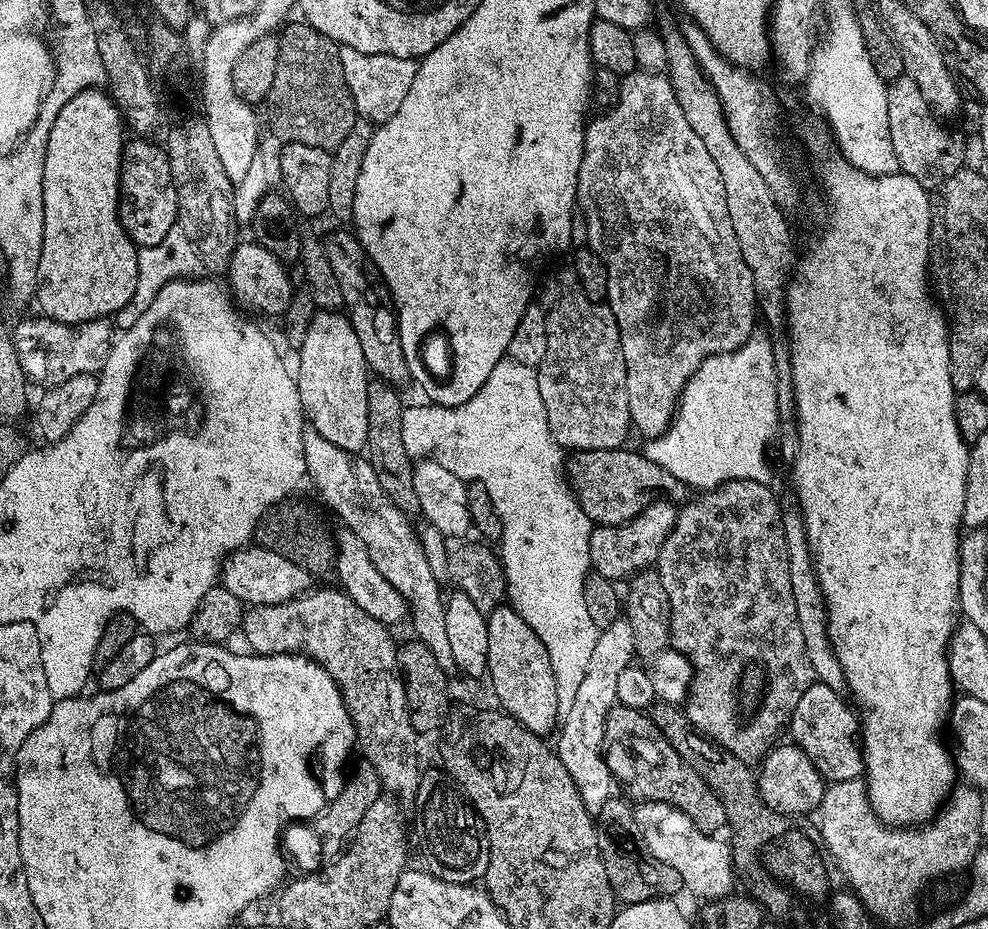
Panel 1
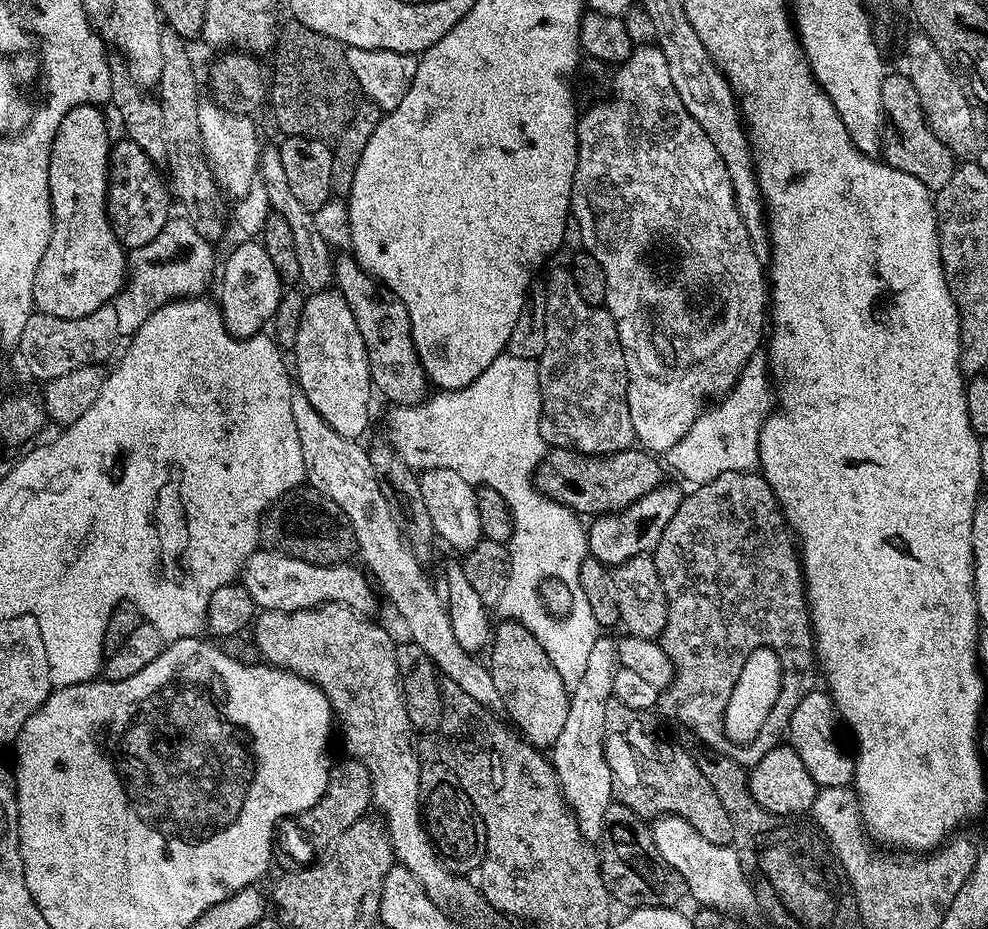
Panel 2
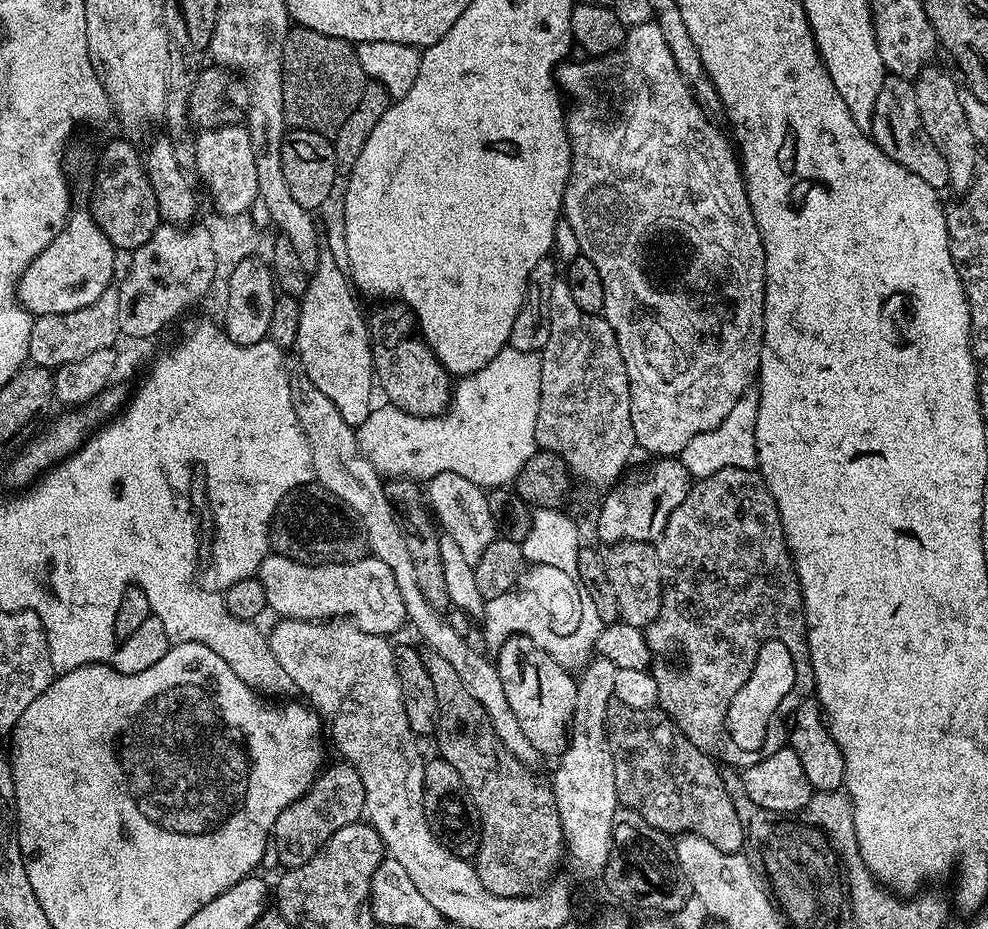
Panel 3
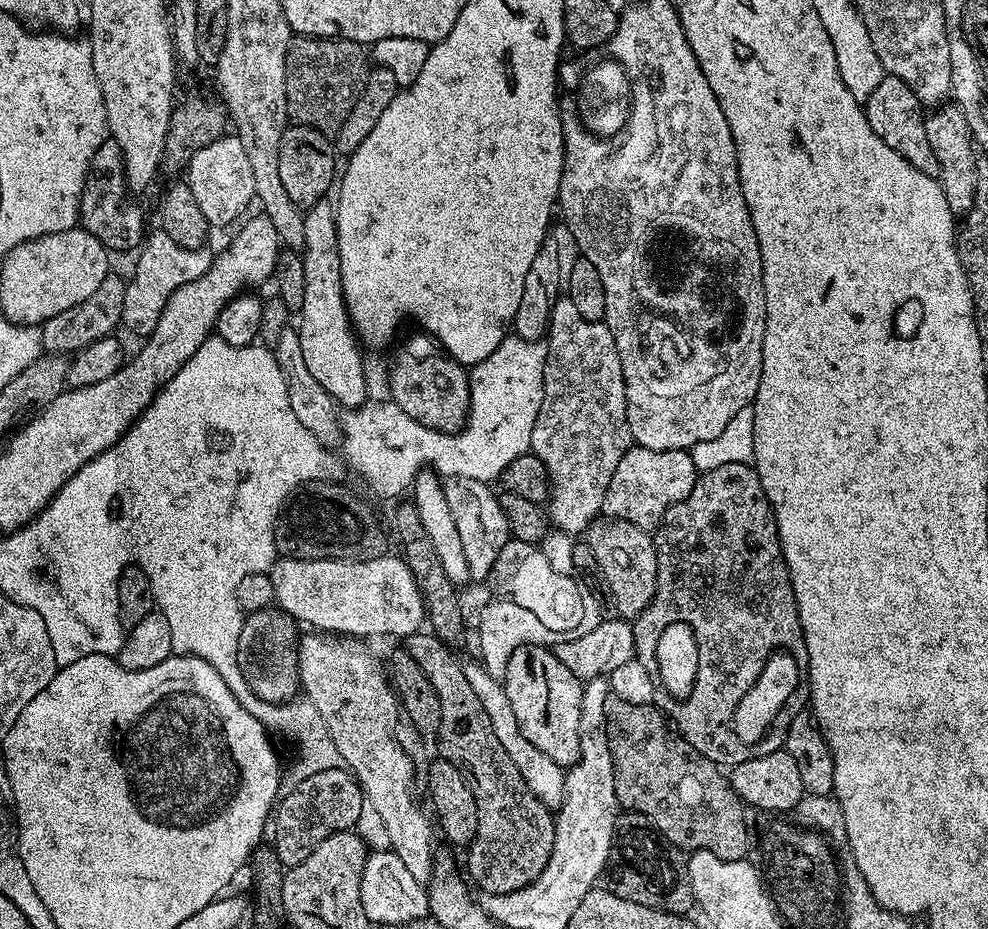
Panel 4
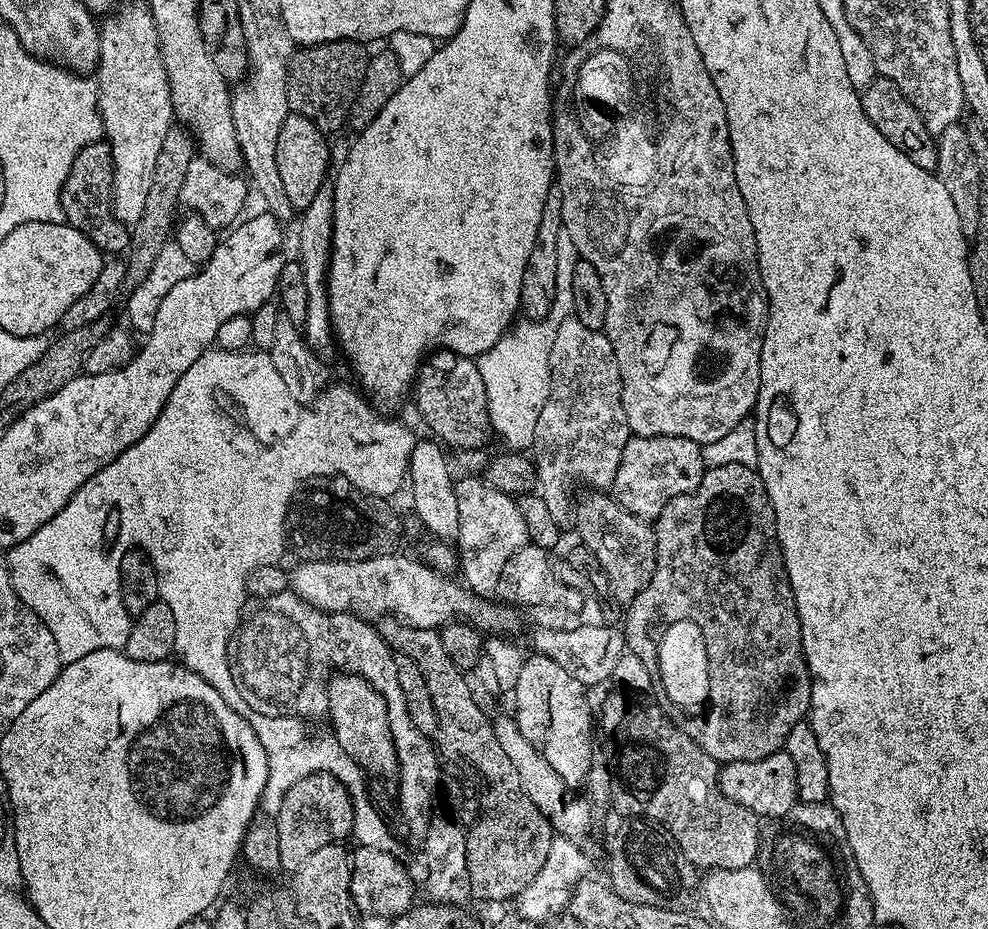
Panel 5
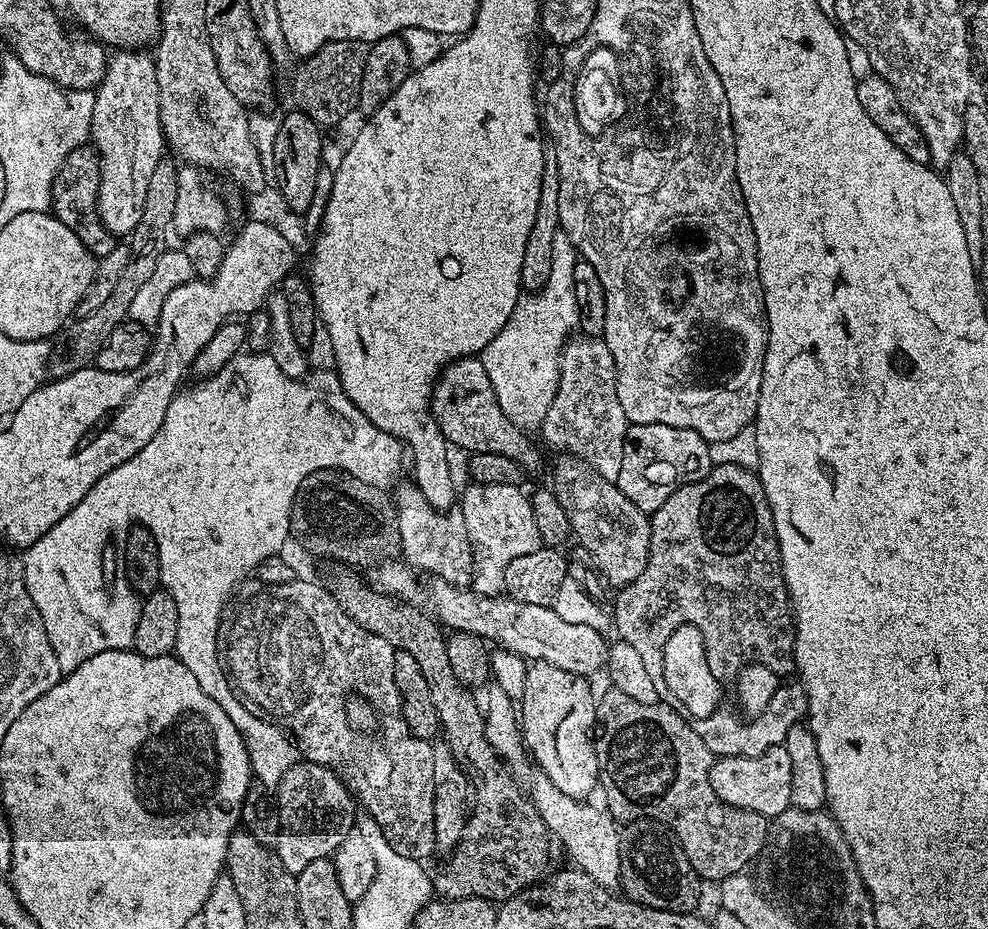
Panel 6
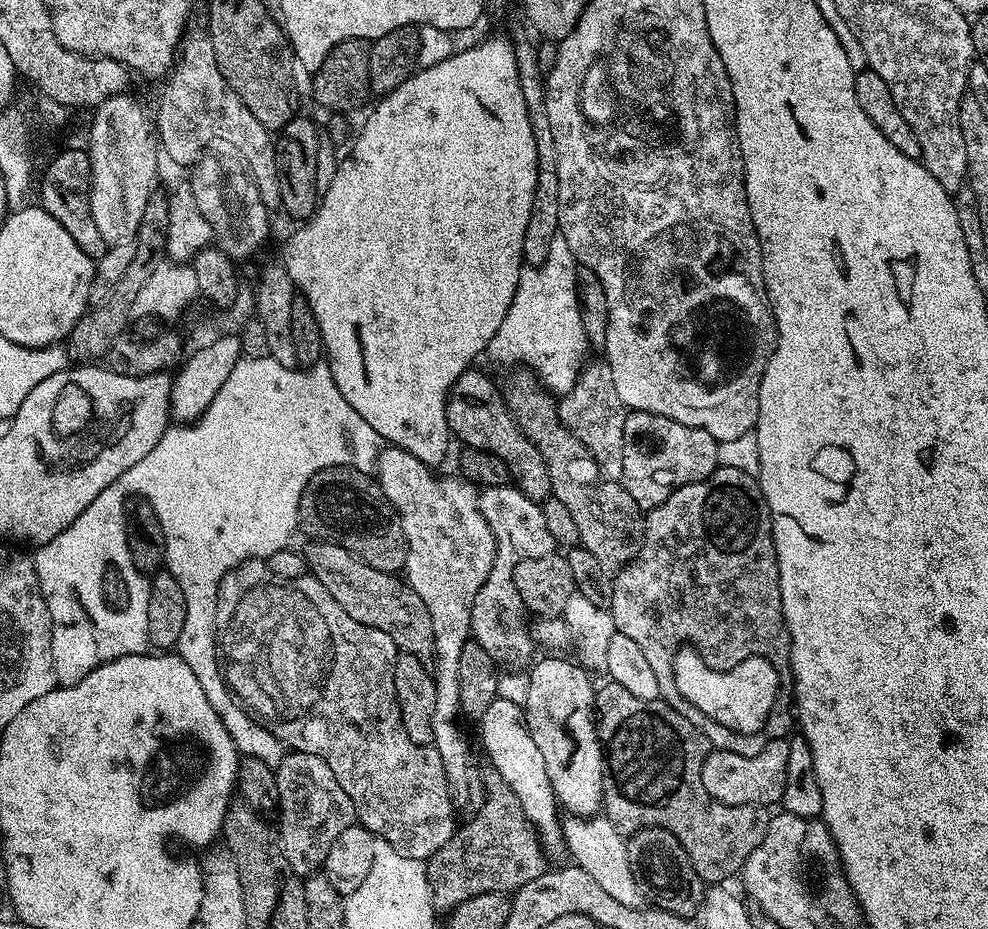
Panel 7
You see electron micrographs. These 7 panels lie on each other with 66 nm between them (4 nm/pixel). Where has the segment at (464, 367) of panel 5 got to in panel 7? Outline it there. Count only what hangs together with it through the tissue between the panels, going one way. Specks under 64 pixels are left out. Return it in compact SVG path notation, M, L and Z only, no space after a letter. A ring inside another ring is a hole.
M473 366L463 372L448 392L446 418L449 433L455 439L457 436L461 445L502 458L502 462L506 462L508 467L509 477L514 481L515 487L526 494L526 498L537 502L547 500L552 496L552 483L550 470L546 470L546 458L542 458L538 446L534 446L534 442L530 442L530 438L526 438L524 431L516 425L501 389L499 392L495 382L486 373L479 372L478 368Z

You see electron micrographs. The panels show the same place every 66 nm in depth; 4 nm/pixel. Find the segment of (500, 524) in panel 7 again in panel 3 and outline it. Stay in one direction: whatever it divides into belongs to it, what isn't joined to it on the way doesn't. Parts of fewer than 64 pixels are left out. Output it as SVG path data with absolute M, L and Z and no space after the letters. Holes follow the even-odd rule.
M453 472L434 474L434 478L426 484L426 502L443 533L454 538L458 550L462 550L467 560L474 562L482 558L486 548L497 539L498 529L487 506L485 489L470 482L470 478L462 478L462 474Z

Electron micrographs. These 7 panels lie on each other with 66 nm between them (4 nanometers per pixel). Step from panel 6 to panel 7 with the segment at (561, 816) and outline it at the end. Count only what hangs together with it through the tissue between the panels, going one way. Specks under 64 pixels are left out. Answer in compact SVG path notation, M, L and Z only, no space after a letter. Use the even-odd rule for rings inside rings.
M597 814L587 818L569 815L563 821L564 842L567 855L572 855L571 863L577 868L586 870L610 898L622 902L622 906L645 907L646 897L640 891L640 883L634 878L634 870L630 870L630 854L625 833L615 828L607 816Z

